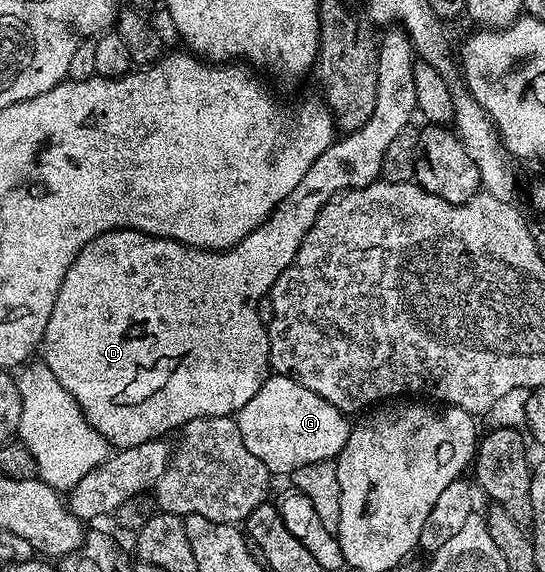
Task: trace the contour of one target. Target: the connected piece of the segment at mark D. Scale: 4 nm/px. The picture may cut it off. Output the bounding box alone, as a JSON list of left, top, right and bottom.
[42,29,416,449]

